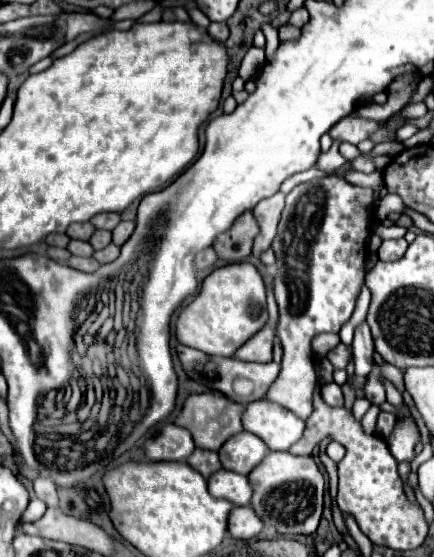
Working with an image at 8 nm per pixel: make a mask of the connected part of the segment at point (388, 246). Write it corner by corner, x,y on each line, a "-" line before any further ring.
398,238
398,240
384,240
380,250
378,250
378,258
380,260
398,260
400,256
404,256
408,248
408,242
404,238

